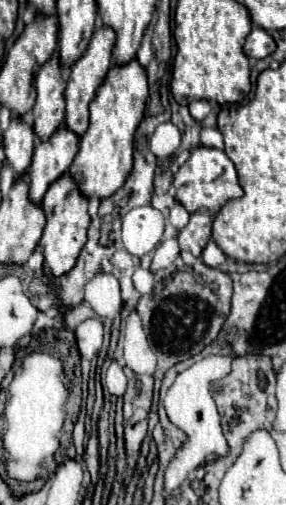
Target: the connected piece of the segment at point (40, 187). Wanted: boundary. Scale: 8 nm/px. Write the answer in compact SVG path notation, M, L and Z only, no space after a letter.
M61 123L59 129L47 141L37 143L29 173L31 201L39 203L47 187L71 167L71 161L79 151L79 141L81 137L75 137L75 133L71 133L71 129Z

